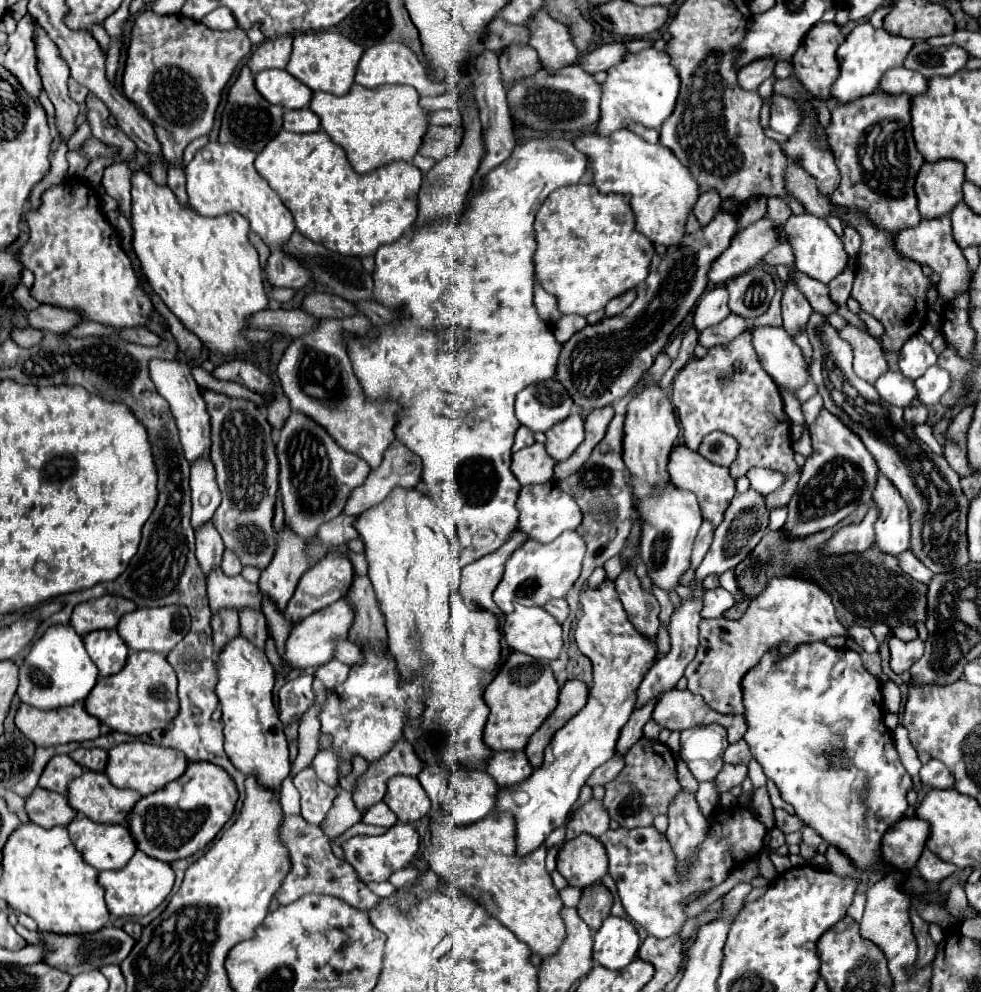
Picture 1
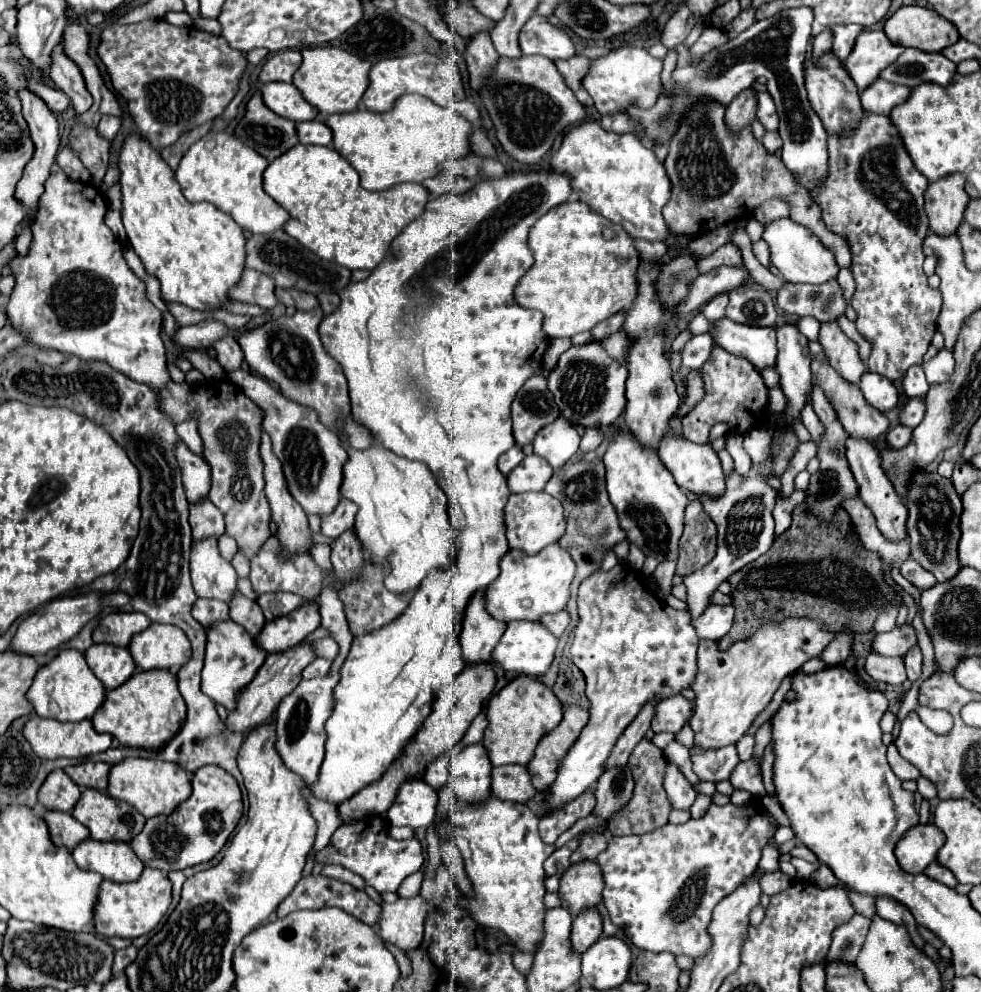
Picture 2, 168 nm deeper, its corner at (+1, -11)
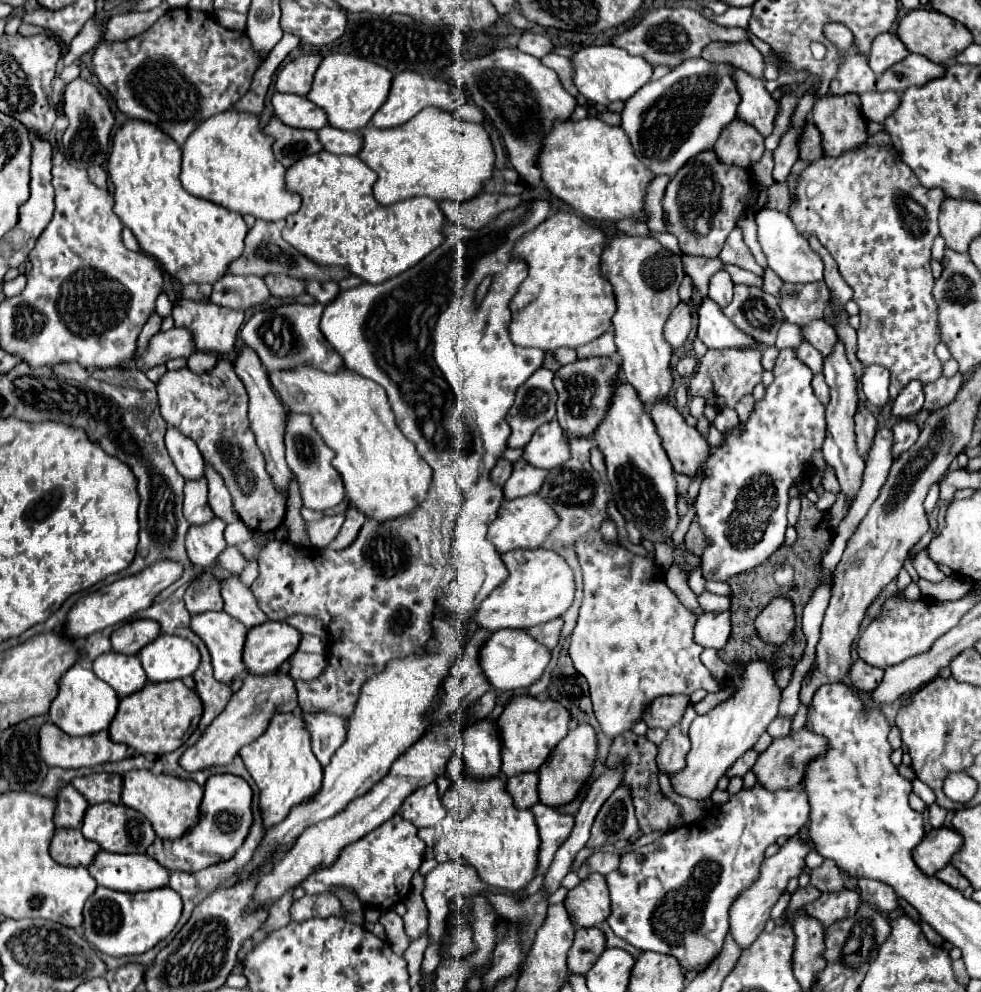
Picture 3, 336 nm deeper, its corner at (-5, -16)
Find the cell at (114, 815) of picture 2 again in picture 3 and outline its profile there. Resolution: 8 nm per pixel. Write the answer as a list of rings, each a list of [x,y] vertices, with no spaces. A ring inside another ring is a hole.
[[[101,802],[101,804],[89,806],[85,812],[85,818],[83,818],[81,832],[85,838],[97,842],[103,850],[119,852],[119,854],[131,854],[131,852],[145,854],[149,844],[155,840],[155,830],[141,812],[137,812],[129,806],[111,804],[111,802]]]

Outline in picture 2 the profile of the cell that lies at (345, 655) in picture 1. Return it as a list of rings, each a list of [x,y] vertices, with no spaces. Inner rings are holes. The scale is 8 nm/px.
[[[331,637],[315,639],[315,641],[311,641],[311,647],[315,647],[315,655],[317,655],[317,657],[329,659],[329,661],[333,661],[333,659],[337,657],[337,653],[339,653],[339,645],[337,645],[337,641],[331,639]]]

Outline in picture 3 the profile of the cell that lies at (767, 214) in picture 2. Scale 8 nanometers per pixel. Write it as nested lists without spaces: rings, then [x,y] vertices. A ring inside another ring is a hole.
[[[885,132],[873,134],[863,146],[847,150],[837,158],[825,156],[813,162],[799,176],[801,178],[795,186],[797,192],[791,196],[789,204],[789,218],[803,236],[815,234],[819,238],[839,264],[843,280],[853,288],[853,300],[861,308],[857,358],[867,366],[879,364],[891,372],[891,400],[895,400],[901,388],[905,388],[911,380],[919,380],[923,384],[937,380],[941,376],[941,362],[935,354],[935,346],[941,338],[937,302],[933,298],[935,280],[931,276],[931,246],[939,234],[937,214],[945,192],[941,192],[941,188],[925,188],[917,176],[901,164],[899,156],[893,154],[891,138]]]

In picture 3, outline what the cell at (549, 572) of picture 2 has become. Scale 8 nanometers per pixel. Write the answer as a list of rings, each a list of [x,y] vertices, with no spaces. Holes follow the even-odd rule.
[[[517,550],[503,554],[503,562],[511,570],[511,576],[495,588],[475,610],[475,622],[489,630],[497,632],[501,628],[519,628],[529,630],[537,624],[555,620],[563,616],[573,604],[575,596],[575,578],[573,570],[561,556],[553,550]]]

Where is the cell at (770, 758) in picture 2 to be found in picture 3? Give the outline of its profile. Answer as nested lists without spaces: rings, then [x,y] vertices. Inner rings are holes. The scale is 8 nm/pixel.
[[[777,716],[777,718],[773,720],[773,724],[769,724],[767,732],[769,732],[769,736],[771,736],[773,740],[785,738],[785,736],[789,736],[789,732],[791,732],[791,720],[783,720],[783,716]]]

